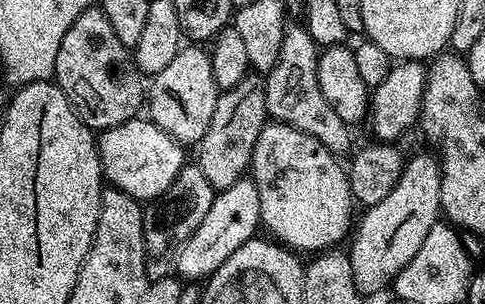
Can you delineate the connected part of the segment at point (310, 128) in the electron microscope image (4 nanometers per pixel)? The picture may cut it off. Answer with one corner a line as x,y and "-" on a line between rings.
289,25
283,30
277,65
273,65
273,69
266,72
267,114
274,122
288,123
309,133
309,137
317,137
317,141
321,141
321,145
325,145
325,149
329,149
337,157
343,157
343,154
346,156
352,150
352,128
345,121
341,121
341,117
337,117
329,101
325,101
325,96
321,94
321,85
317,85
320,48
313,41
313,37
309,37
306,26
298,26

